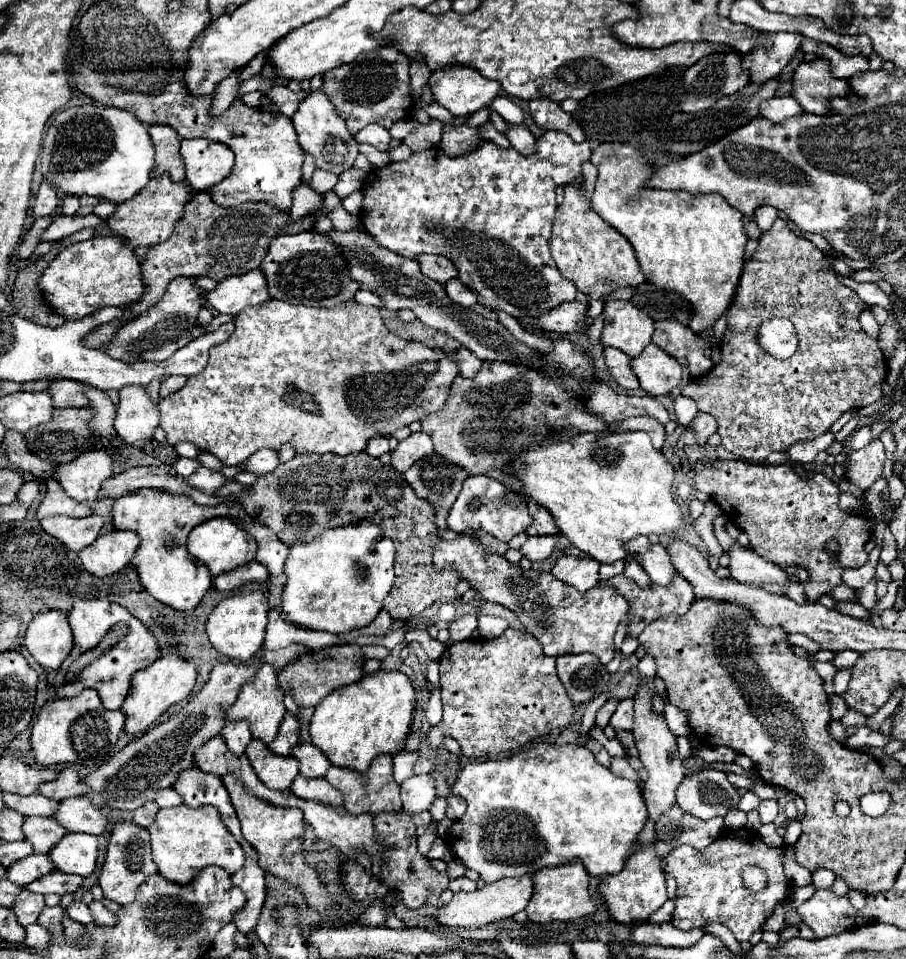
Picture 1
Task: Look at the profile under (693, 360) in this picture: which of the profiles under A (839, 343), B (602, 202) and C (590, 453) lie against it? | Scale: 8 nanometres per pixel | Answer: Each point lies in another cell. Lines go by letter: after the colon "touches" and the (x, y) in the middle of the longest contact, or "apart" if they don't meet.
A: touches (701, 374)
B: touches (693, 330)
C: apart

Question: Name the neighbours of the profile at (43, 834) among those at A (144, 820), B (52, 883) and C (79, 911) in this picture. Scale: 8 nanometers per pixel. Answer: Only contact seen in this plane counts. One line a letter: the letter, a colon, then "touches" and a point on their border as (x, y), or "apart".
A: apart
B: apart
C: apart

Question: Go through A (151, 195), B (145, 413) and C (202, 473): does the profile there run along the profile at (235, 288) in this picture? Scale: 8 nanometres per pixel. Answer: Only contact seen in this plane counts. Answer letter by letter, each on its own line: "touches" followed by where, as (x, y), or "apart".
A: apart
B: apart
C: apart

